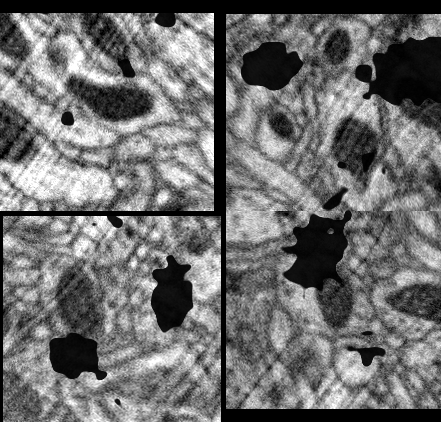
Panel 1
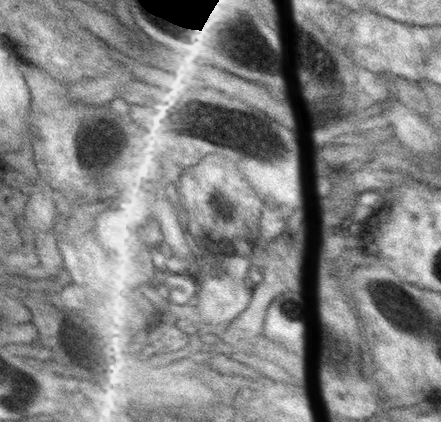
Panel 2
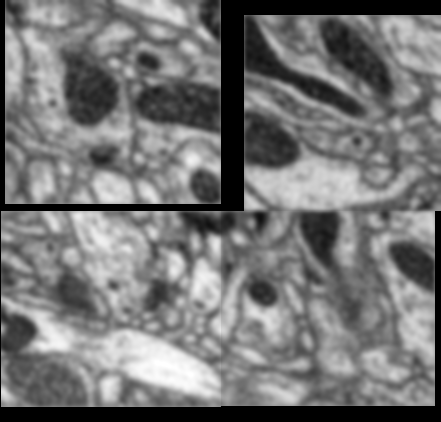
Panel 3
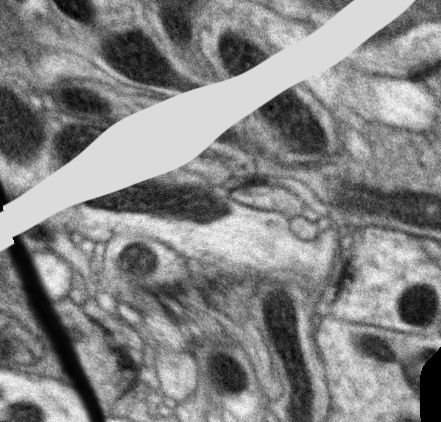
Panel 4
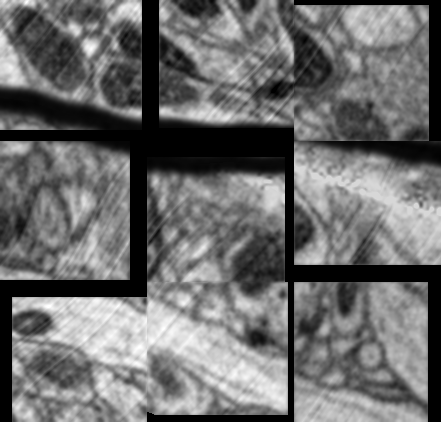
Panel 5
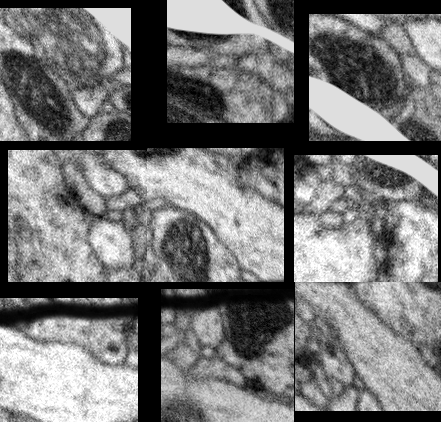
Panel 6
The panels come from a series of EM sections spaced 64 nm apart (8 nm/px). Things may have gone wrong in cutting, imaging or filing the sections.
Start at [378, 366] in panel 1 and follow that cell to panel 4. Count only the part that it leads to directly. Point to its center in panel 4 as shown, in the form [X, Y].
[52, 279]

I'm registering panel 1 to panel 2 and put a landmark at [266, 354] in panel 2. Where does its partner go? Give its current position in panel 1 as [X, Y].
[261, 170]

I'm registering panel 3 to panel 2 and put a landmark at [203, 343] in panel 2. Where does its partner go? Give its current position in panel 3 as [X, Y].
[198, 325]

